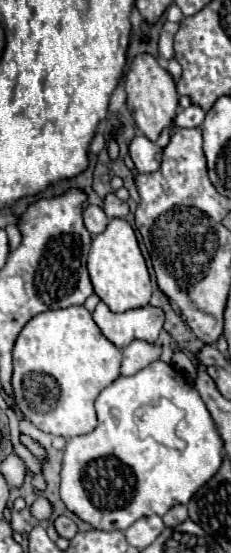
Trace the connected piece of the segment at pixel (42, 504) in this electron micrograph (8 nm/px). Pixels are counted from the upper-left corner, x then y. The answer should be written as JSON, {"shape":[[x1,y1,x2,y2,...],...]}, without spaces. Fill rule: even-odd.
{"shape":[[39,497,30,508,31,514,39,521,48,520,51,517,51,504,45,498]]}

